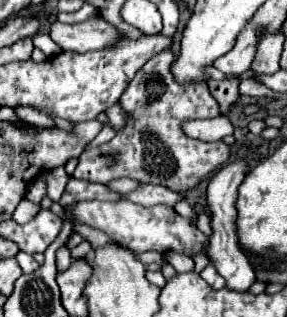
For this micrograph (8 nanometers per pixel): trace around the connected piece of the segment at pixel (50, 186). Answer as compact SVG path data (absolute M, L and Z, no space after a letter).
M64 166L57 167L45 173L47 179L47 196L54 202L58 202L65 191L65 187L70 179Z

